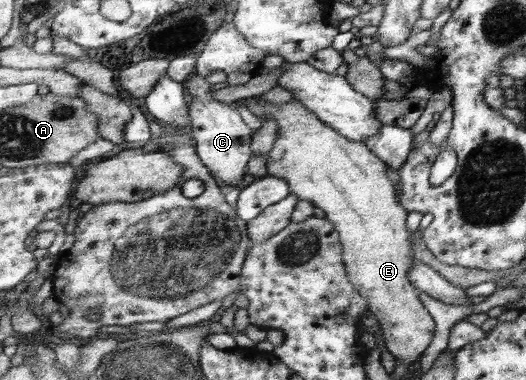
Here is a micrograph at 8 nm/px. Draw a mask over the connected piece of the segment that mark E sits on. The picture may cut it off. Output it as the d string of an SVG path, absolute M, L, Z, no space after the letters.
M259 96L246 98L247 109L257 117L272 117L277 124L279 137L273 148L269 150L266 169L269 176L286 179L290 193L297 195L299 200L309 200L318 208L338 230L342 244L342 255L345 259L346 271L350 282L369 300L372 317L377 319L385 337L385 347L395 360L402 364L413 364L422 358L430 347L435 335L435 322L429 317L427 309L417 297L417 288L410 280L410 269L413 266L413 253L409 243L407 229L408 211L398 199L395 183L387 177L386 162L379 159L375 152L365 144L347 140L335 132L329 124L306 108L299 100L291 100L280 106L272 106Z

